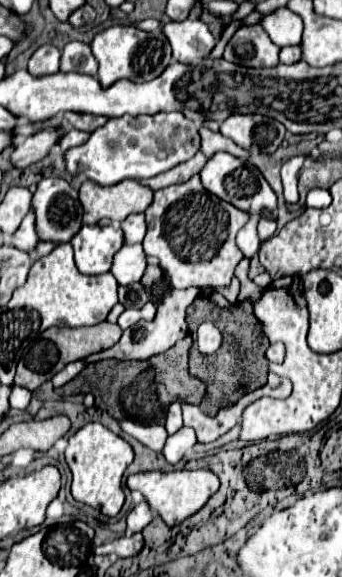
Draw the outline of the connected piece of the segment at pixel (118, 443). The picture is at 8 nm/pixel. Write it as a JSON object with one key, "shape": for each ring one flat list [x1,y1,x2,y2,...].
{"shape":[[88,422,68,438,66,464,72,472,72,496,76,502,92,506,106,516,116,516,124,504,122,474,132,464,134,452,126,440,104,428,100,422]]}

